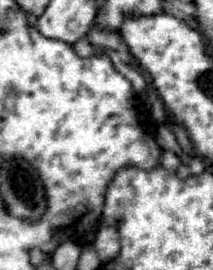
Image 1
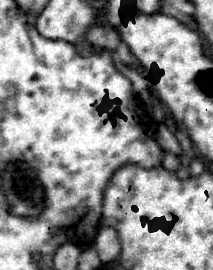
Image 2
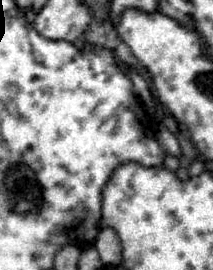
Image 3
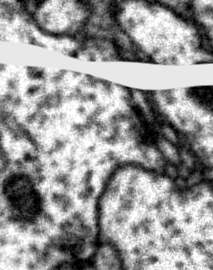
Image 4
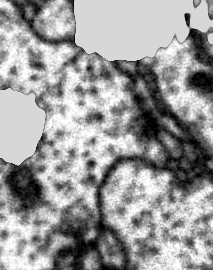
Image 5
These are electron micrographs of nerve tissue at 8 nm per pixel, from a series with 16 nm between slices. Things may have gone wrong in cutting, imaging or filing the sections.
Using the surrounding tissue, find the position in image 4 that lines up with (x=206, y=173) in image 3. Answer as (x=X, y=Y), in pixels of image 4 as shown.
(x=204, y=182)

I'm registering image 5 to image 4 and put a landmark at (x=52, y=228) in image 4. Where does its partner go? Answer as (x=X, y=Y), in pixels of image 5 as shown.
(x=54, y=215)

